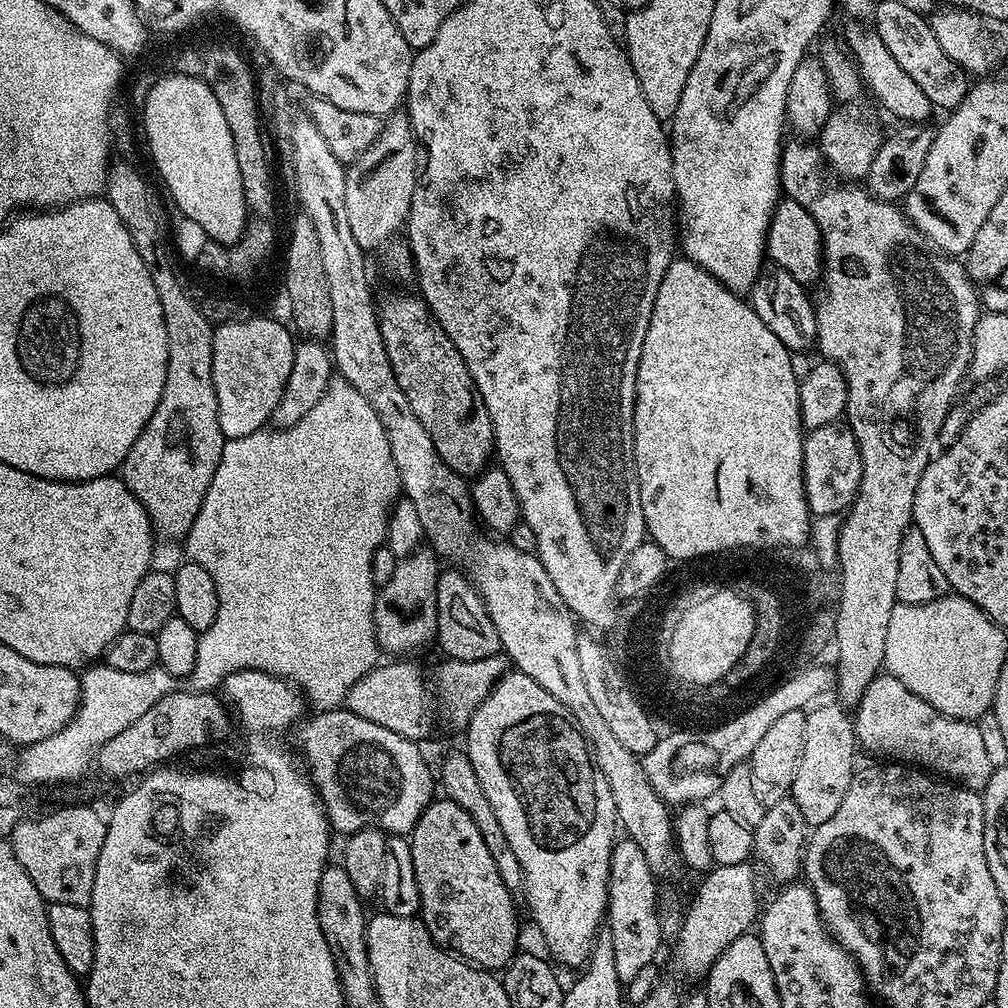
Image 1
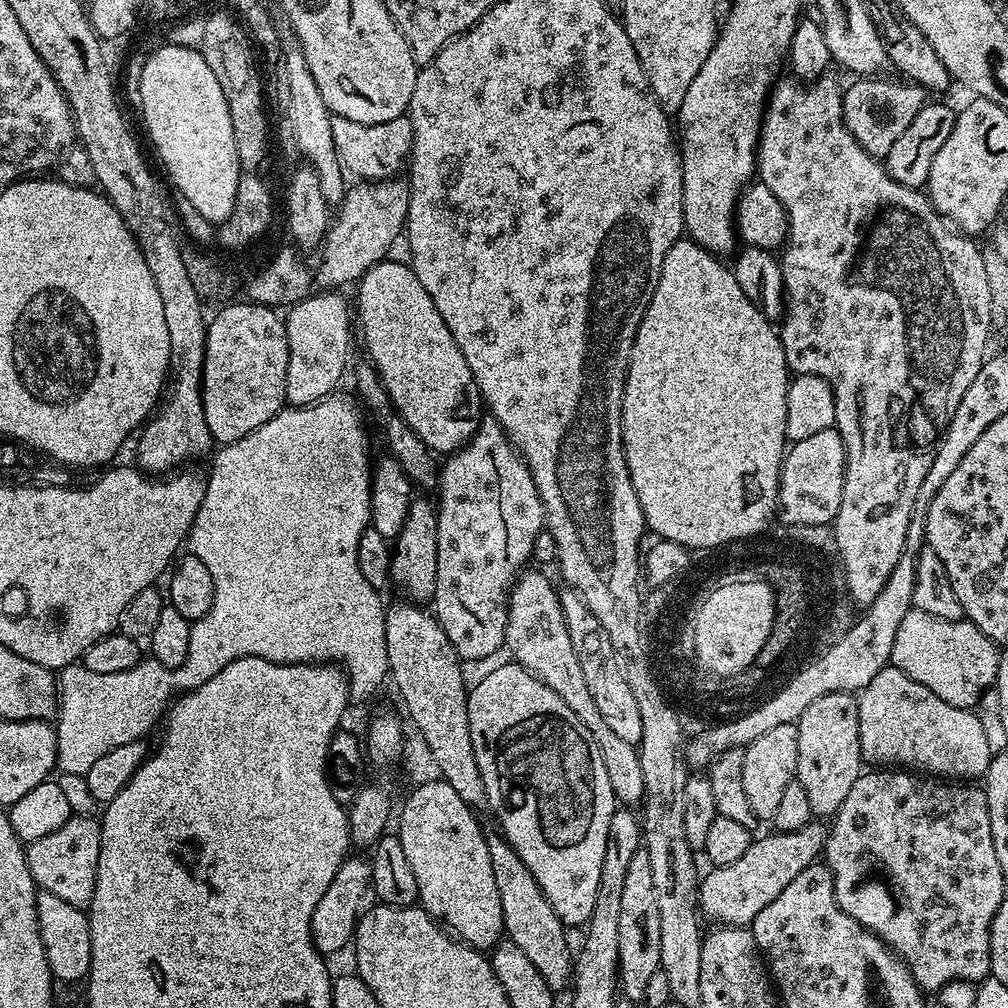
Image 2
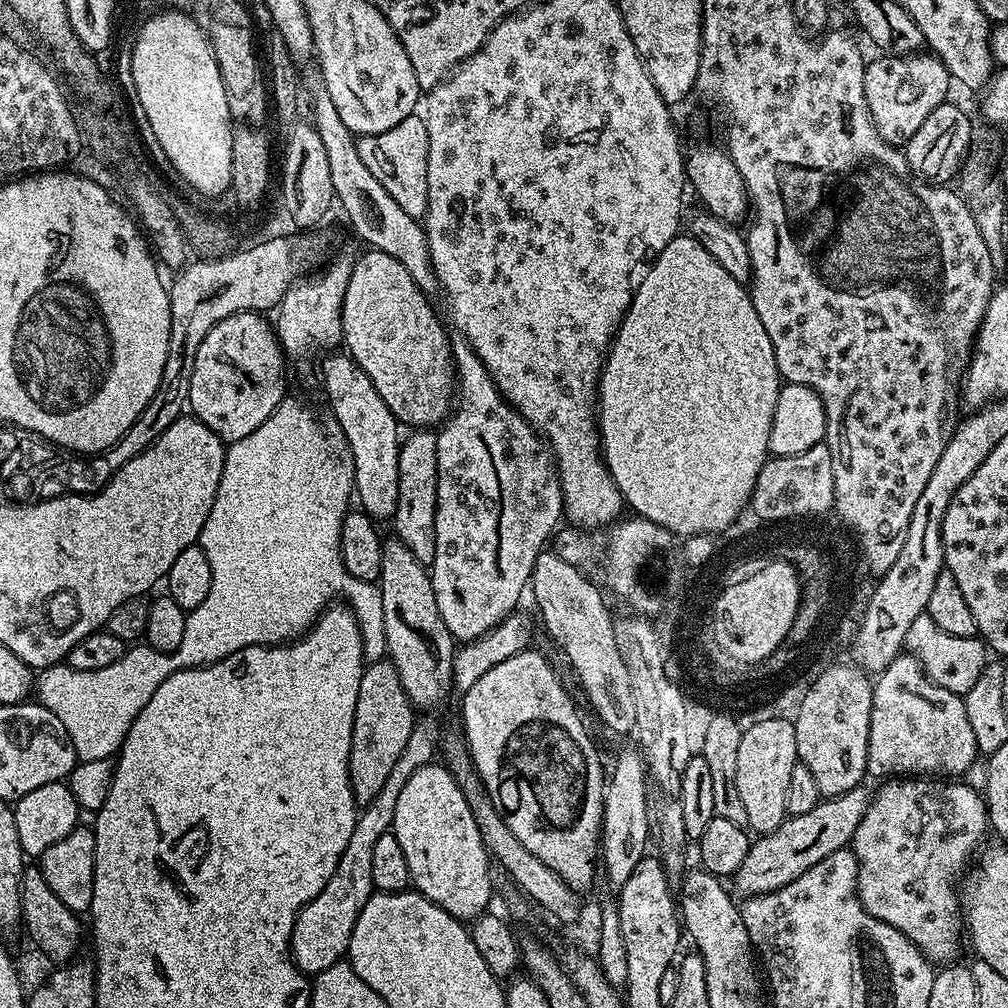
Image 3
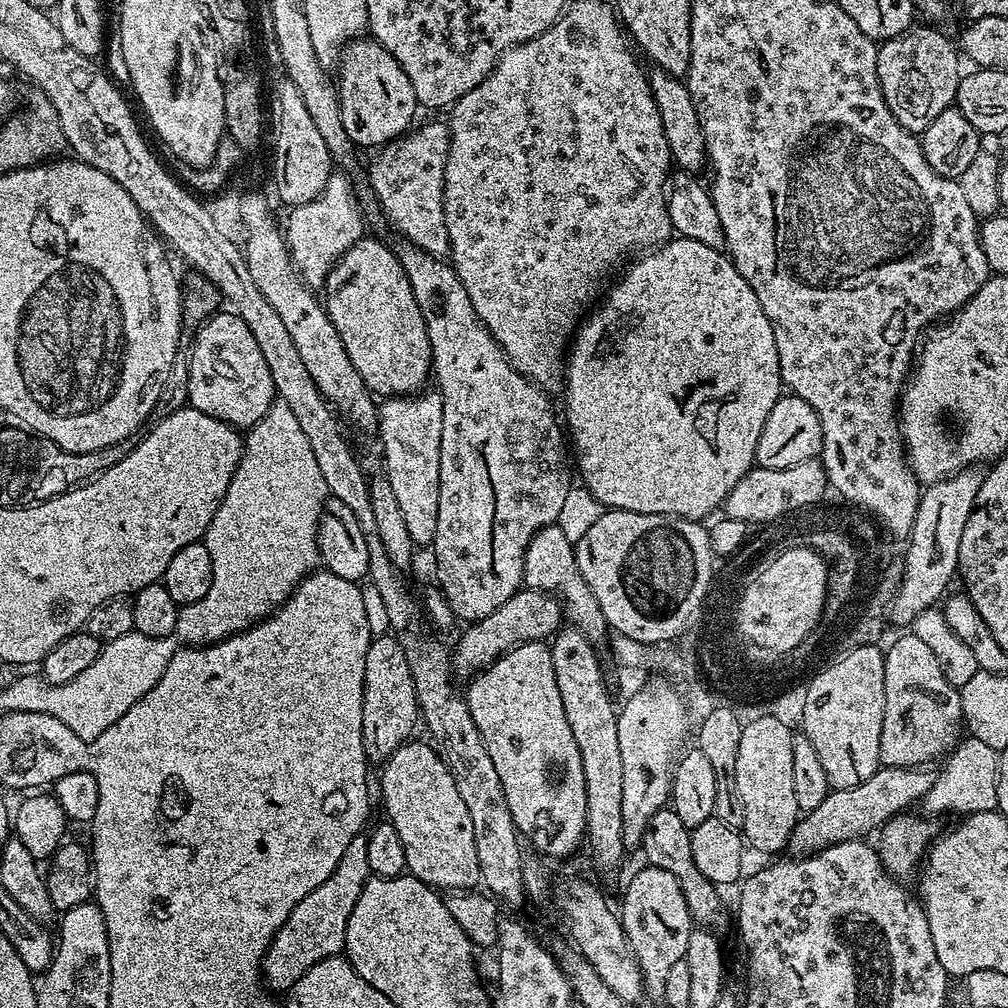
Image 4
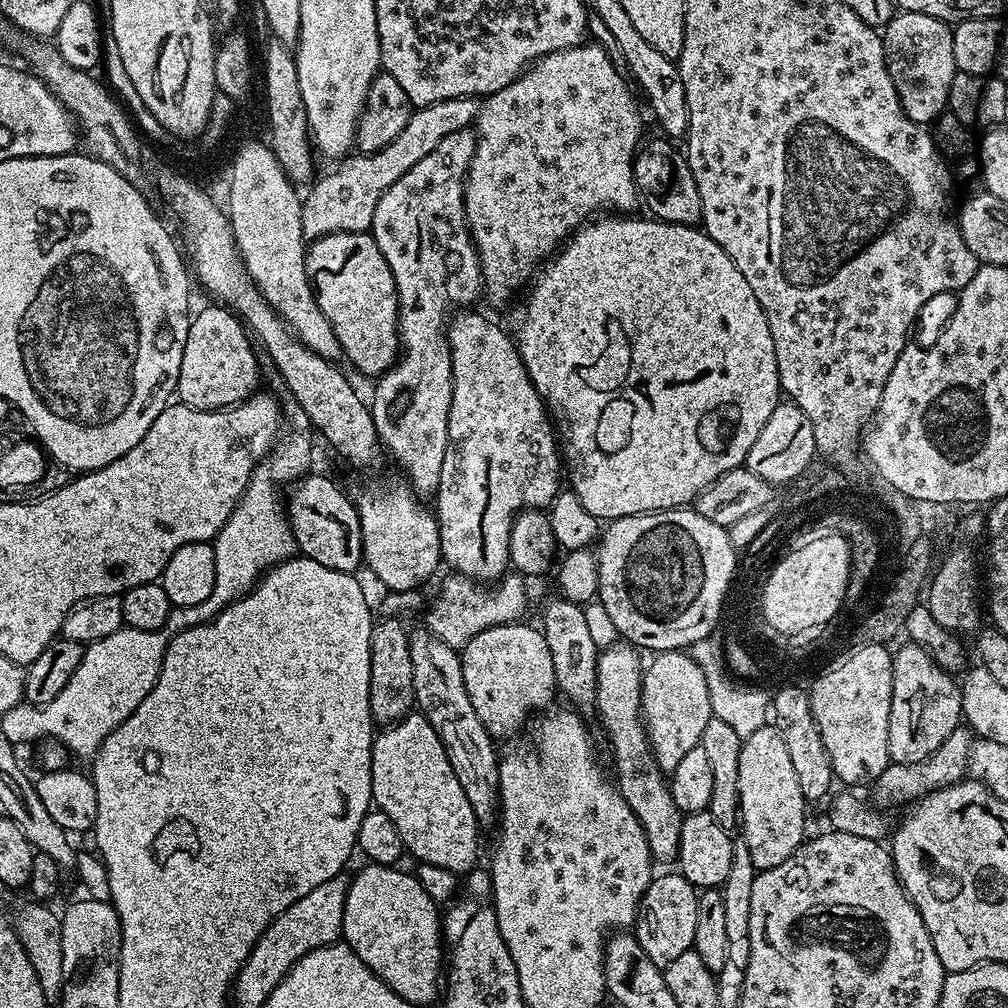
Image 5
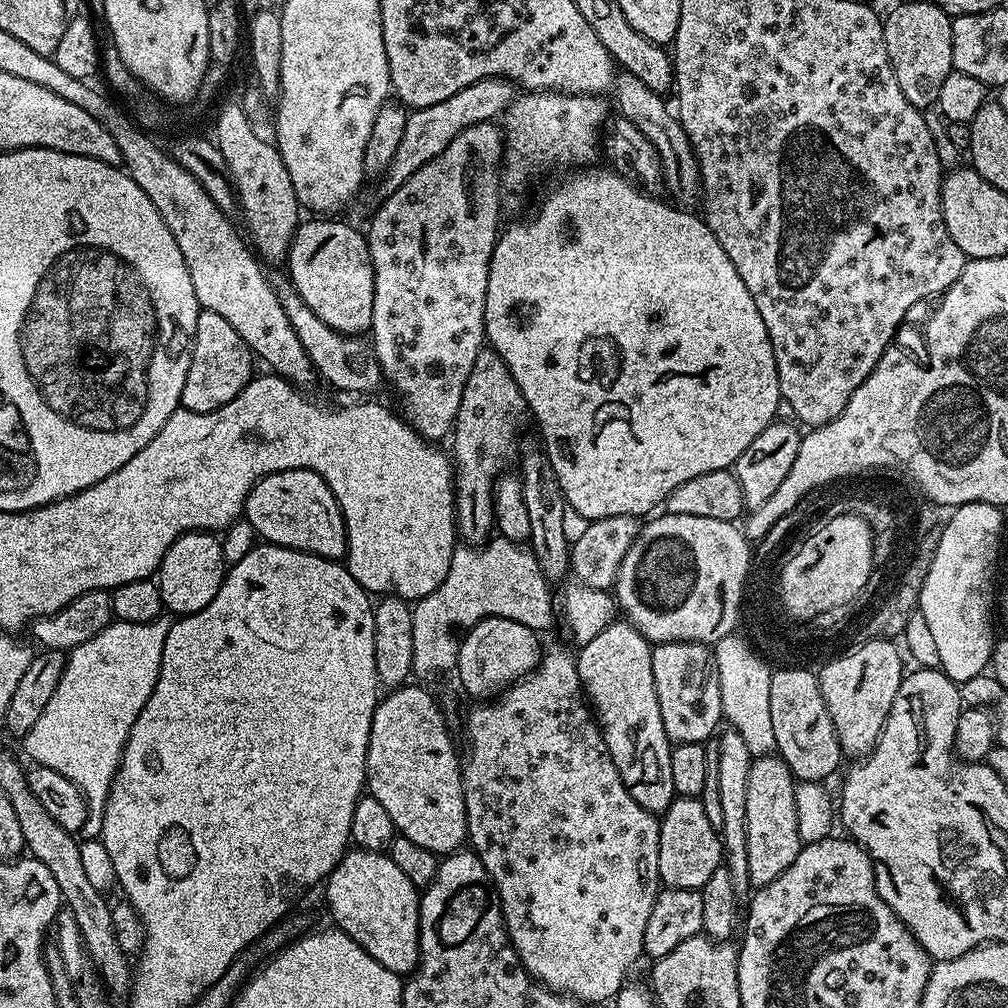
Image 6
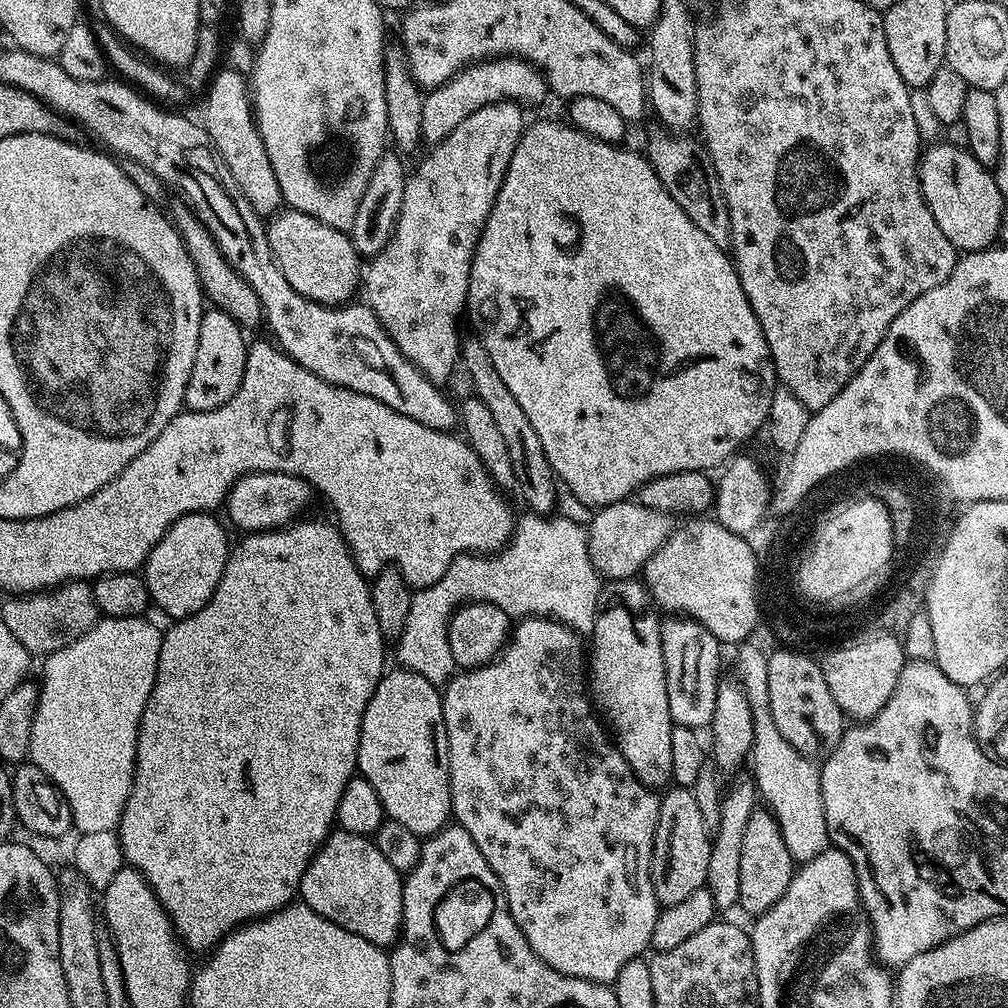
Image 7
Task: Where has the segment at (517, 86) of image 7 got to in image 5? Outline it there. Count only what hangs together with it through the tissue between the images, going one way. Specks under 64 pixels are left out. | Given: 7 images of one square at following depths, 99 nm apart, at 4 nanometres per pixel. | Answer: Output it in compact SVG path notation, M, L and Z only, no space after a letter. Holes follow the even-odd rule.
M470 96L450 98L446 102L434 102L425 108L416 108L406 126L402 126L402 134L398 134L394 142L382 146L382 150L377 152L352 154L339 161L333 167L336 169L326 173L320 181L317 179L307 189L308 196L306 192L303 197L300 209L305 237L313 241L319 236L335 232L369 231L382 194L386 194L386 190L390 190L390 186L394 186L394 182L398 182L398 178L402 178L410 166L422 162L422 158L426 158L426 154L430 154L430 150L434 150L438 142L446 138L446 134L454 134L469 127L475 121L477 111L477 101Z

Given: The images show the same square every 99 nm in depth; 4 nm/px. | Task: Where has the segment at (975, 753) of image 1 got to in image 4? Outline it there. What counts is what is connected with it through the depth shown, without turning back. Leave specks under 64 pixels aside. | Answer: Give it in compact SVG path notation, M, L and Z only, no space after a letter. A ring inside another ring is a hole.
M905 634L893 642L884 652L886 670L886 714L882 718L882 742L880 743L880 763L883 767L912 768L933 763L932 760L945 757L954 750L962 732L960 694L957 685L946 682L938 658L930 651L930 646L922 638Z

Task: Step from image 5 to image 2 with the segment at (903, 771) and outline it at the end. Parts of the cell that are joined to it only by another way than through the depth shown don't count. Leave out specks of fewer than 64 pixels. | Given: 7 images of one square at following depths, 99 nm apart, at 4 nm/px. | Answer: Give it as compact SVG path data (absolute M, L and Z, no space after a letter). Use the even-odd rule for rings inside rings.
M813 822L802 826L793 832L773 831L773 836L764 836L753 839L752 845L746 850L746 854L742 854L742 858L738 858L738 862L730 862L713 867L712 872L705 871L700 881L700 911L705 917L708 916L720 926L748 926L754 918L758 918L758 914L762 914L762 910L766 910L766 906L770 906L770 902L774 902L774 898L778 898L778 894L782 894L782 890L786 890L786 886L790 886L790 882L794 882L794 878L798 878L798 874L802 874L802 870L806 870L809 866L817 863L821 859L824 851L824 844L828 840L829 825L824 822Z

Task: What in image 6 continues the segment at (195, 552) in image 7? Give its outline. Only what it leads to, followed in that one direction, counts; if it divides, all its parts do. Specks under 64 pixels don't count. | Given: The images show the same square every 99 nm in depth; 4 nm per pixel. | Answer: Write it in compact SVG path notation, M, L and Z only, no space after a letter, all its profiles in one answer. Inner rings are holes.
M185 532L166 550L158 569L162 602L169 613L189 616L202 610L224 582L226 561L221 541L211 532Z

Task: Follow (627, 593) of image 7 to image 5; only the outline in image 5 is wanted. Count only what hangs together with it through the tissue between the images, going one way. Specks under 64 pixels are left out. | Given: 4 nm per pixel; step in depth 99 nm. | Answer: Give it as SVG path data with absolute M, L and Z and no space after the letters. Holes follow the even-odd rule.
M617 642L599 653L595 707L598 712L600 708L604 728L608 731L608 740L612 743L612 756L616 759L614 783L630 810L634 810L638 822L642 822L653 861L660 863L661 860L662 863L671 865L678 854L680 827L685 813L680 812L678 806L674 806L666 773L660 769L654 758L648 732L644 728L644 718L640 714L644 677L639 655L641 653L627 642Z

